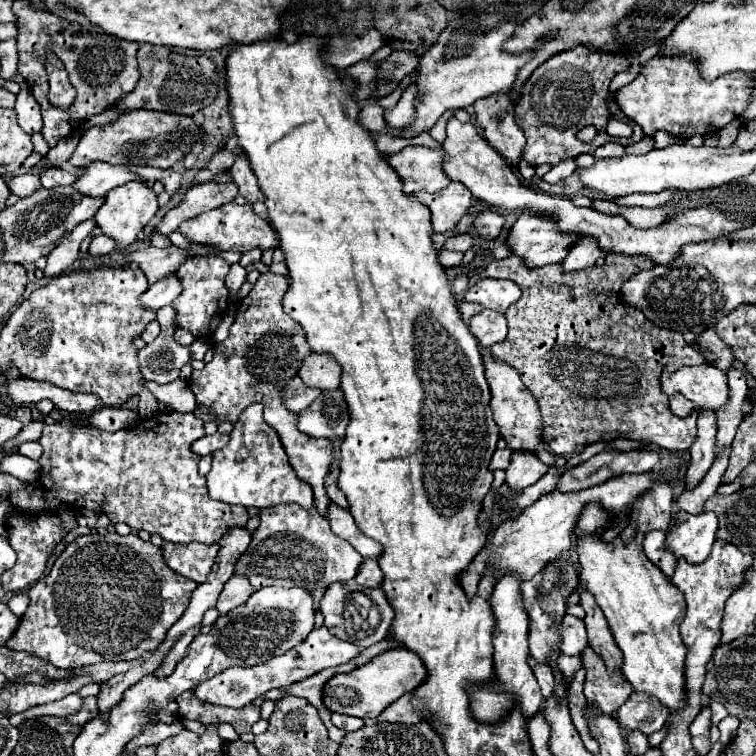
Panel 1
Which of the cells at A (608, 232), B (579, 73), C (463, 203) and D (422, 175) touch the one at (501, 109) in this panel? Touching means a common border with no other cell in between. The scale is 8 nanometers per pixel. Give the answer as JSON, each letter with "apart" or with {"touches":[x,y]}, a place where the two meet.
{"A":{"touches":[492,146]},"B":{"touches":[520,128]},"C":"apart","D":"apart"}

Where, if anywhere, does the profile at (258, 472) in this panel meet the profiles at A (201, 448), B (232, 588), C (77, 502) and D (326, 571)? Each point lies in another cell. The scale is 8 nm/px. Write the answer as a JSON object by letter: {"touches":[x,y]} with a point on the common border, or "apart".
{"A":{"touches":[224,445]},"B":"apart","C":{"touches":[220,500]},"D":{"touches":[286,503]}}

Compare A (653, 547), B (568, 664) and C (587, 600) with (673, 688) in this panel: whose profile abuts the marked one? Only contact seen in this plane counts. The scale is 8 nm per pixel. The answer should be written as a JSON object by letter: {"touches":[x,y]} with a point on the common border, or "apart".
{"A":{"touches":[650,560]},"B":"apart","C":{"touches":[606,620]}}

